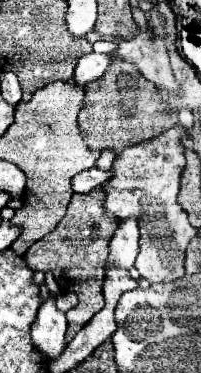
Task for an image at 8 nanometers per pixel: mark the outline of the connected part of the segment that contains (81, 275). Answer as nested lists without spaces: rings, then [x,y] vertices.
[[[97,189],[89,193],[75,193],[69,201],[65,217],[57,223],[57,227],[47,233],[43,239],[31,245],[31,249],[23,255],[25,263],[31,269],[37,271],[49,271],[55,275],[59,287],[63,291],[73,291],[79,299],[79,303],[67,311],[67,321],[69,321],[69,331],[67,331],[67,341],[75,337],[75,333],[91,321],[91,317],[103,309],[103,259],[107,257],[107,243],[113,237],[119,219],[113,215],[107,215],[101,207],[103,193]]]

